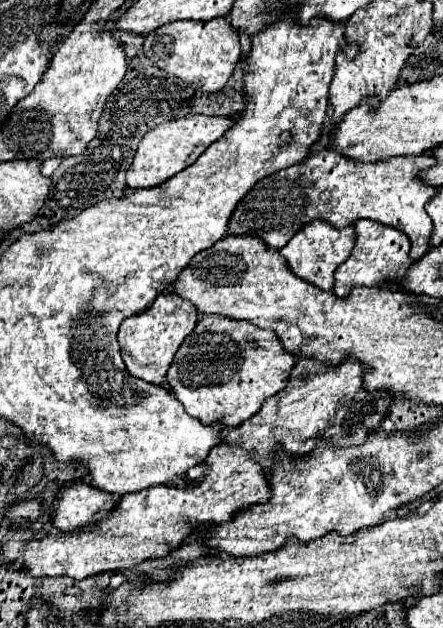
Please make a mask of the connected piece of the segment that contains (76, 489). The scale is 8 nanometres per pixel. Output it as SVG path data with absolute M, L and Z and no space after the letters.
M74 480L70 486L62 488L54 502L52 524L60 532L72 532L88 524L96 524L100 518L116 506L118 496L90 486L82 480Z

